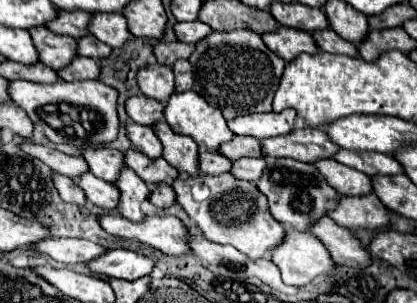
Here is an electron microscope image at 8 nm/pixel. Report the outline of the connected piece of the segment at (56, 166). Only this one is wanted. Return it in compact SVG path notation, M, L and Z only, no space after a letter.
M24 141L24 143L20 143L20 149L26 155L32 155L32 157L40 159L42 163L46 163L54 173L60 173L60 175L66 175L66 177L72 177L72 179L76 175L82 175L84 171L88 171L88 165L80 157L66 155L66 153L56 151L52 147L44 147L44 145Z

